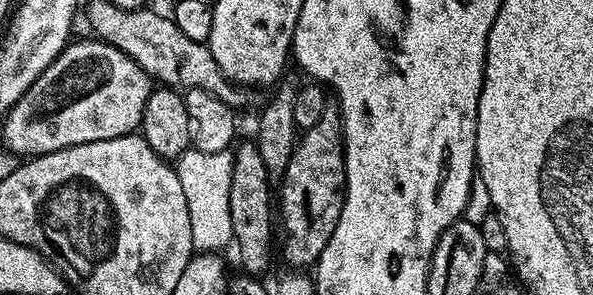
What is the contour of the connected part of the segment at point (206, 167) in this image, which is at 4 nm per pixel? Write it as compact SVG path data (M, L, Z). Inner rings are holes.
M188 149L184 157L179 156L173 170L175 174L183 173L181 193L183 202L189 205L193 216L191 246L199 253L219 253L223 246L232 242L233 221L229 217L229 181L233 181L233 154L230 150L221 152L199 152Z

